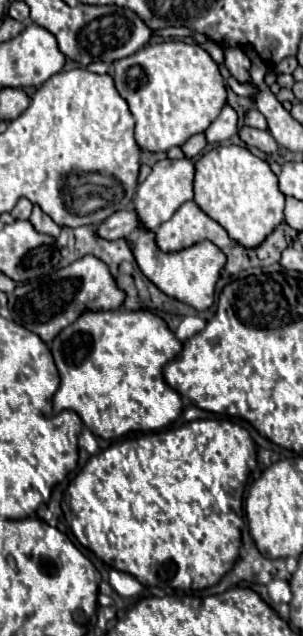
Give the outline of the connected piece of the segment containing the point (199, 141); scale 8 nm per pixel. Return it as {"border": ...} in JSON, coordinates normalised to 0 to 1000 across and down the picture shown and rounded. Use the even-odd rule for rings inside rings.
{"border":[[[647,211],[647,214],[634,214],[614,226],[601,226],[601,239],[607,239],[614,248],[647,248],[673,233],[680,233],[680,217],[673,217],[673,211]]]}

